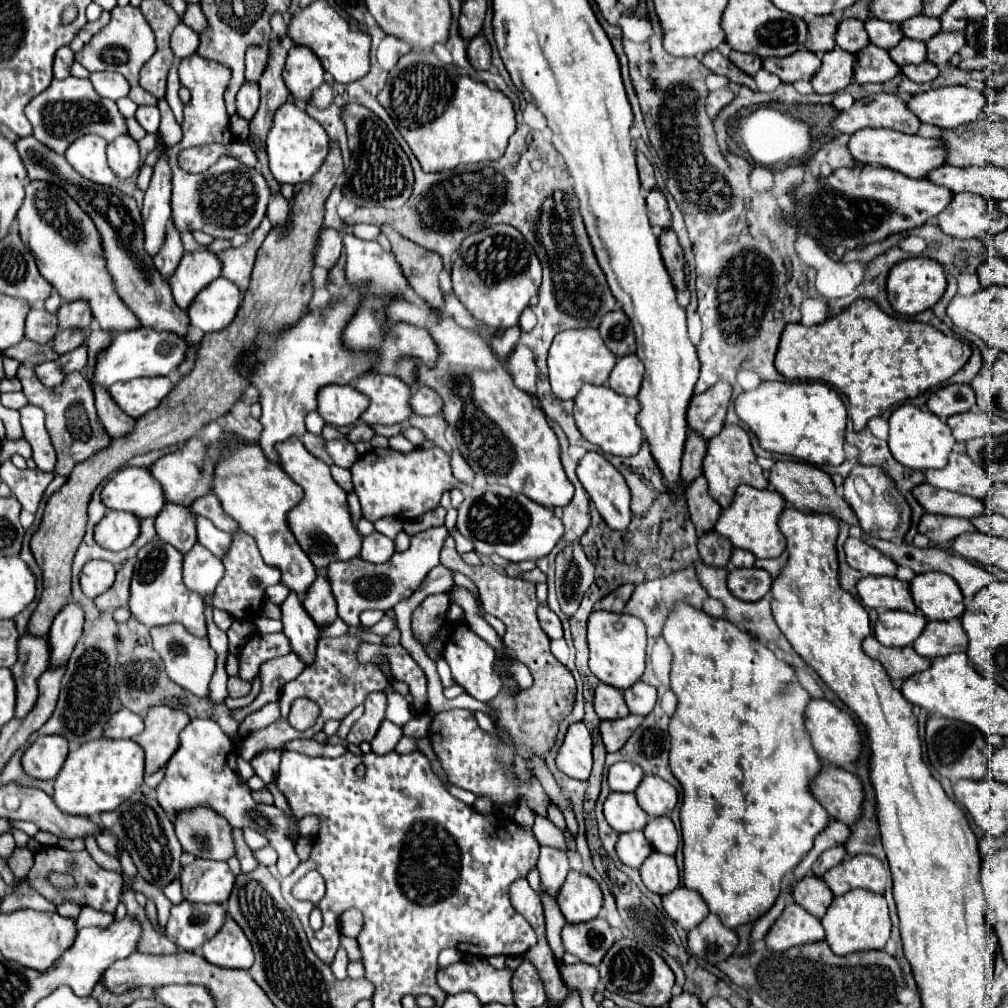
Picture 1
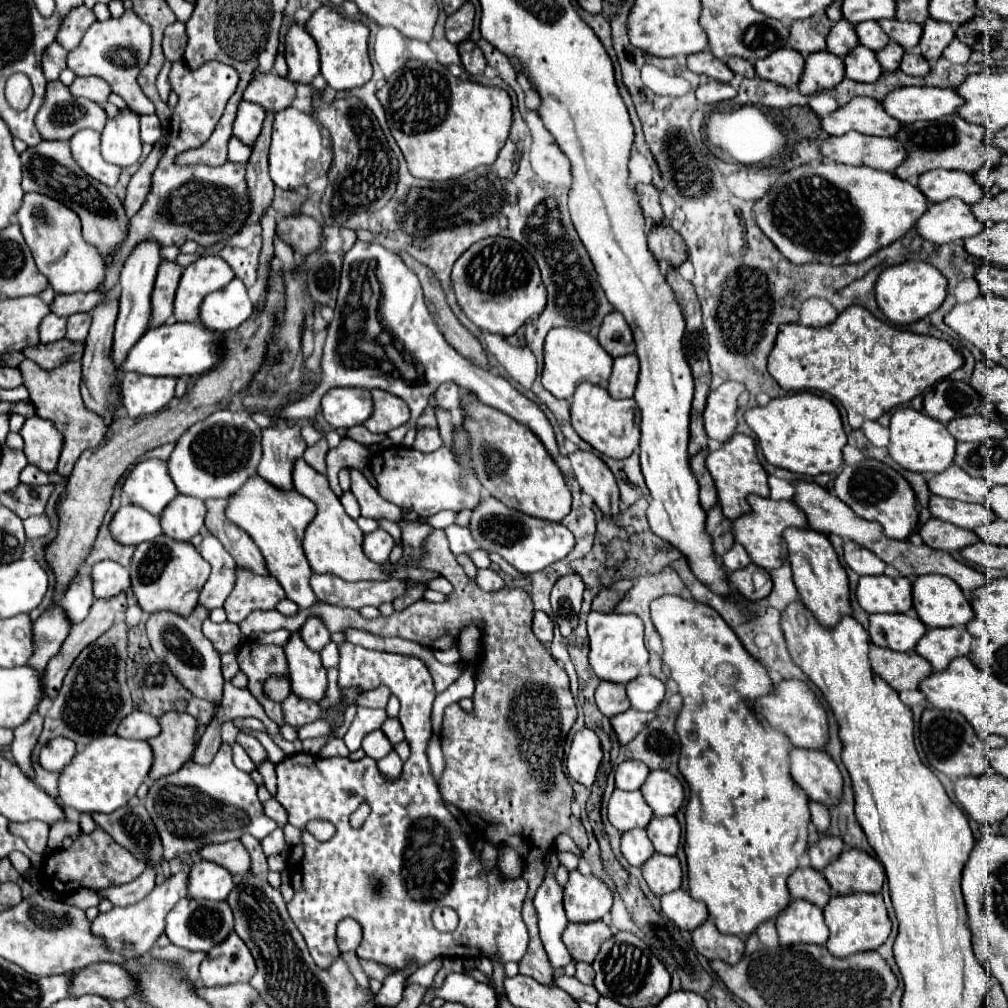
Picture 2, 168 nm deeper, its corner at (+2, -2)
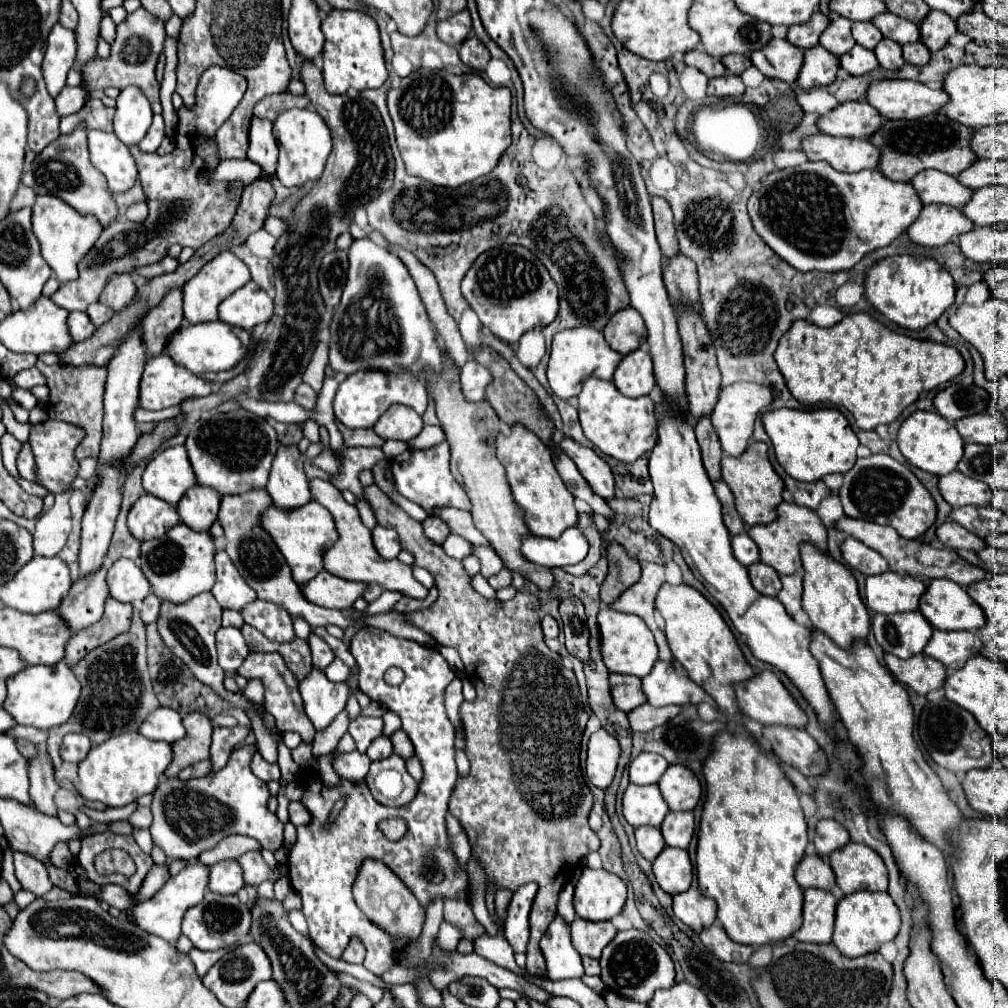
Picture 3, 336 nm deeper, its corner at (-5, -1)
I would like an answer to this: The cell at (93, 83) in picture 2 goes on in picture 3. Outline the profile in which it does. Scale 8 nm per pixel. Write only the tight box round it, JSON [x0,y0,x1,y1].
[56,87,86,115]

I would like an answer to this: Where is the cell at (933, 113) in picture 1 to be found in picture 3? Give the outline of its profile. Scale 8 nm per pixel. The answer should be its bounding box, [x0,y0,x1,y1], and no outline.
[866,79,948,119]

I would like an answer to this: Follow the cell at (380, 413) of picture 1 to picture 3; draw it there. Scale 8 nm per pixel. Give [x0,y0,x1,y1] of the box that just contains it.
[374,405,422,441]

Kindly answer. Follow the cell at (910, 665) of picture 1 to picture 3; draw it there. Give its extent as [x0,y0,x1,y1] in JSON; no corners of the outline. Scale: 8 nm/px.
[884,653,946,695]

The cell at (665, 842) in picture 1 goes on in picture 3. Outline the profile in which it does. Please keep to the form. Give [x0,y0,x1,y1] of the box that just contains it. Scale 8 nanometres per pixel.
[660,811,694,849]

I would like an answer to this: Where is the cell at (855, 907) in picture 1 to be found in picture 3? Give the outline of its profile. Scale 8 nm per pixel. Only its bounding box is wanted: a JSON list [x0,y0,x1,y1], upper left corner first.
[832,891,900,957]

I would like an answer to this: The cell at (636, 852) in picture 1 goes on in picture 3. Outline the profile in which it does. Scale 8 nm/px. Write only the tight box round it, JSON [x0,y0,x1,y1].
[634,825,666,861]

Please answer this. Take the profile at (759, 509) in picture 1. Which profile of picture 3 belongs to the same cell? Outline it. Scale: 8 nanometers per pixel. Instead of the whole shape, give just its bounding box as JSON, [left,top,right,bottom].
[746,503,826,575]

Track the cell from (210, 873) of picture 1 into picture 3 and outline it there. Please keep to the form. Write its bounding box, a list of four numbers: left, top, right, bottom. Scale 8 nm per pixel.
[208,859,244,895]

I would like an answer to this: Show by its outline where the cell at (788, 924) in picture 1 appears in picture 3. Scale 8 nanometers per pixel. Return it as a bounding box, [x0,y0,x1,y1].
[792,889,836,943]

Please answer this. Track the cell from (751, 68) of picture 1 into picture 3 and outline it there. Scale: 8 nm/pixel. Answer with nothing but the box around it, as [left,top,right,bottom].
[722,55,752,75]

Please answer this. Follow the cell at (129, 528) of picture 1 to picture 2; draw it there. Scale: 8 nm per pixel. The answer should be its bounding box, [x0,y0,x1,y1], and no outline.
[109,504,161,546]

